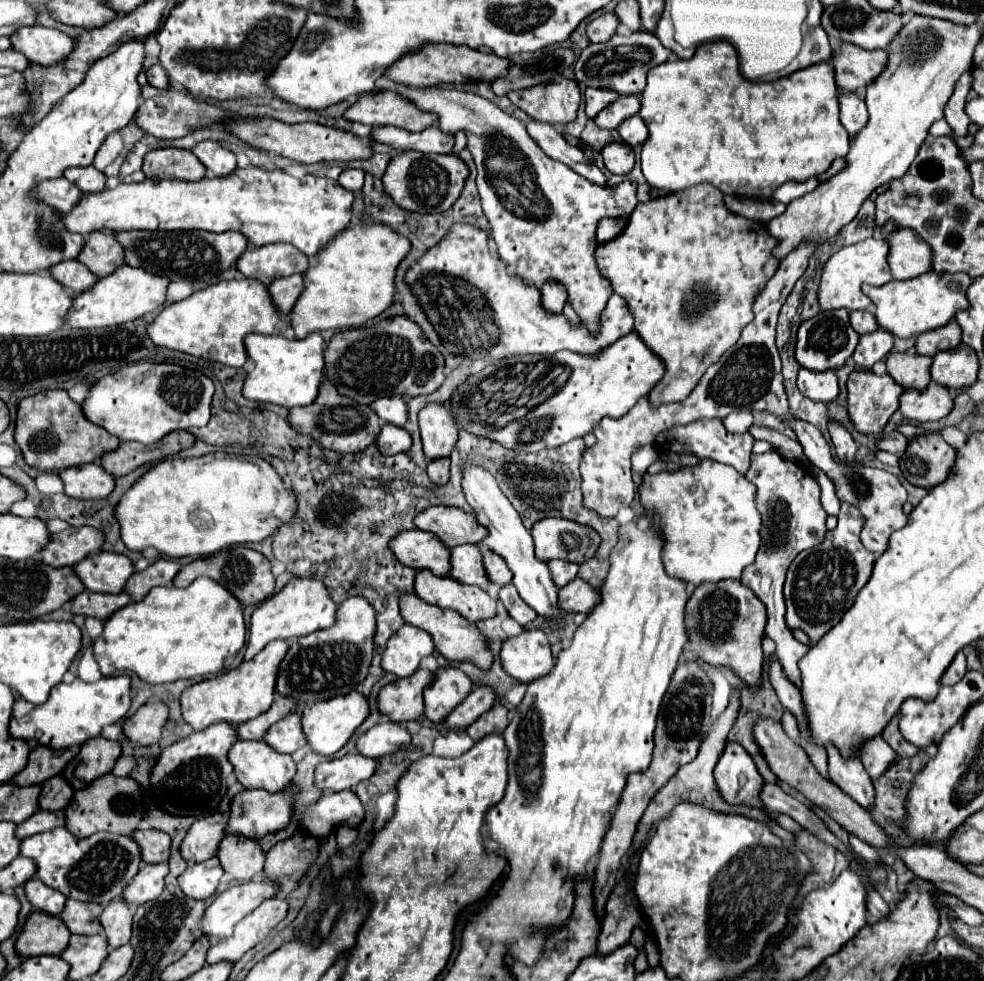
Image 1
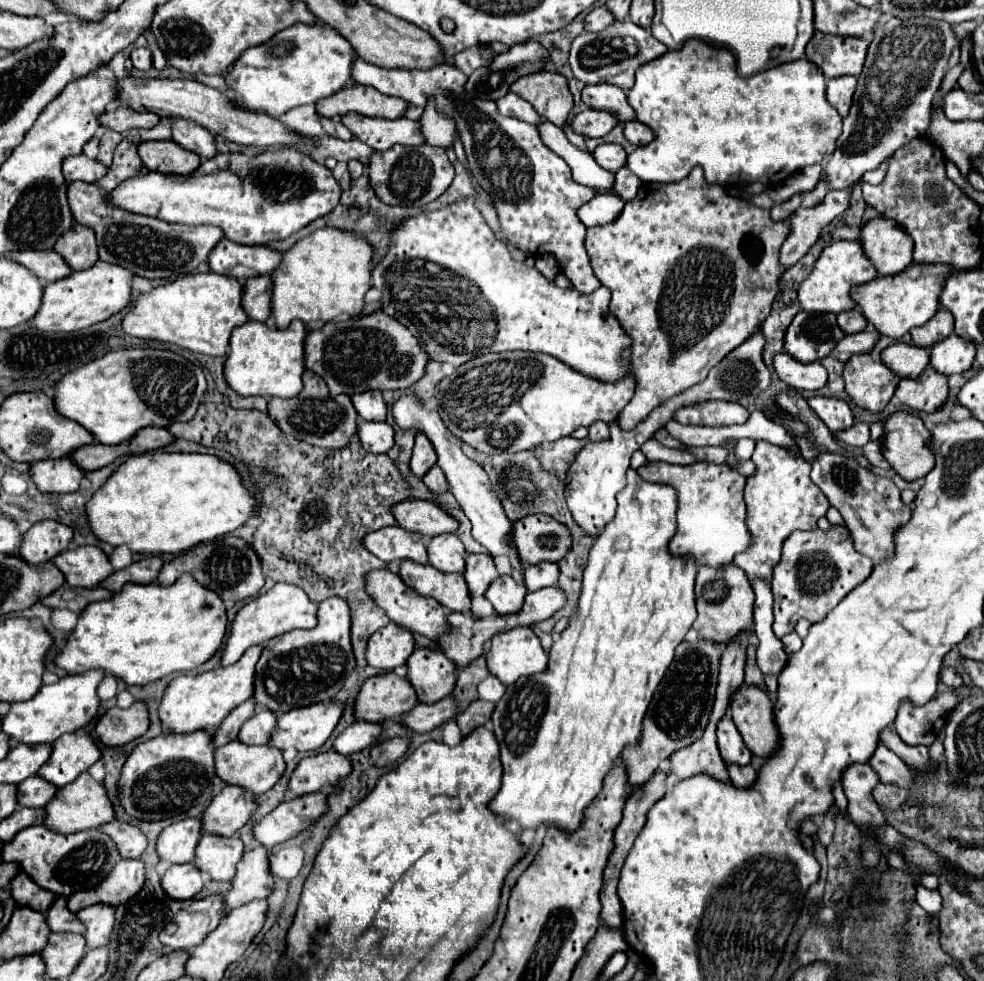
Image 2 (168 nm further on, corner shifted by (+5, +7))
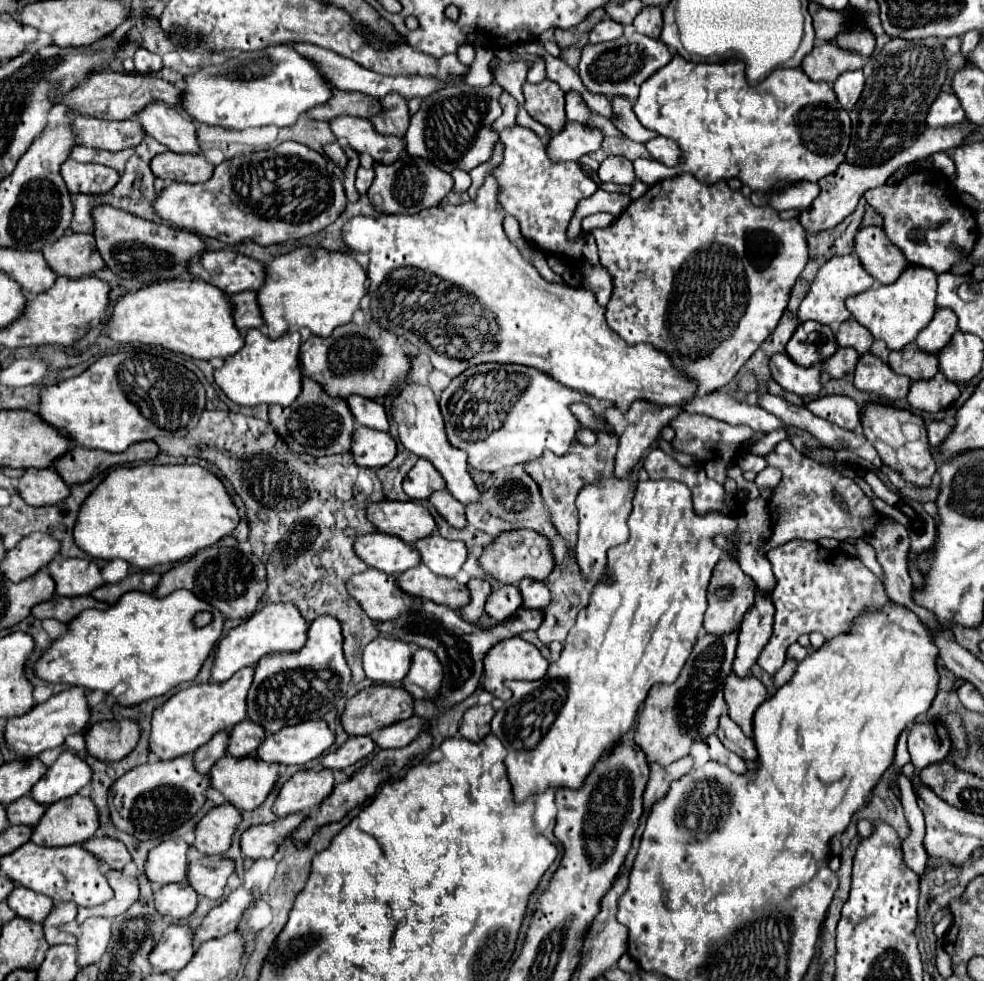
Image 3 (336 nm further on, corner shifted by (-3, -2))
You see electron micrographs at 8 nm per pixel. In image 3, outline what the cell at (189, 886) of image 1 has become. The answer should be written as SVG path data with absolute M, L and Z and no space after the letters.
M172 883L154 891L156 911L172 921L186 919L196 909L196 891L188 883Z

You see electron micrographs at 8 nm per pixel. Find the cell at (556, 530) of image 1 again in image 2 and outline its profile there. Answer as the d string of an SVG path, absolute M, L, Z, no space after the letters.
M532 514L514 522L514 544L518 548L520 558L528 564L538 564L542 560L560 562L570 550L570 528L550 518L550 514Z

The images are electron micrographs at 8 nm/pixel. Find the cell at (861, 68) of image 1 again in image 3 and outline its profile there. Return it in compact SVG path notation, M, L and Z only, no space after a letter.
M822 43L820 47L814 47L802 61L802 71L812 81L826 81L834 83L836 77L844 71L862 69L870 59L860 57L850 51L838 49L834 43Z

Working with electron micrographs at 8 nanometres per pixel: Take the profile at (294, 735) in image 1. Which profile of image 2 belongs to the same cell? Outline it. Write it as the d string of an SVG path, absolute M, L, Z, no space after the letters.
M258 710L254 718L250 718L238 734L238 740L244 744L268 744L270 730L278 724L278 714L270 714L270 710Z

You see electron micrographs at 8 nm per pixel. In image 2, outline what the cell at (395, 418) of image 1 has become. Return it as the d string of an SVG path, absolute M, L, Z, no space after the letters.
M368 390L362 394L354 394L352 402L362 420L374 420L374 422L386 420L388 406L386 406L380 390Z

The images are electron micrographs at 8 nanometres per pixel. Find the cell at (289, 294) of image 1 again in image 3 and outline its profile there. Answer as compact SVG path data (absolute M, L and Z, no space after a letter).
M242 291L238 295L232 295L230 303L234 303L234 325L238 329L252 329L264 325L254 291Z

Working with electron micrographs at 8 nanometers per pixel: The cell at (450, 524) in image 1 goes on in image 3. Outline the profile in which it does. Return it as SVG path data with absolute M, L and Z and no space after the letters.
M378 501L370 503L366 507L366 517L370 523L374 523L376 531L388 533L388 531L400 531L390 535L402 535L402 541L408 545L414 545L416 539L422 539L430 535L434 527L434 517L428 513L426 507L414 503L414 501Z

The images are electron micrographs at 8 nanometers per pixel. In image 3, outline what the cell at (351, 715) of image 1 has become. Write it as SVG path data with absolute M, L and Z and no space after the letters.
M304 721L292 727L282 727L278 733L266 733L256 755L266 763L304 765L324 755L332 743L334 733L324 721Z

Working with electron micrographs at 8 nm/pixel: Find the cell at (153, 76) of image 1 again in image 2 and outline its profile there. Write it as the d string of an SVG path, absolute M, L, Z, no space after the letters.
M136 48L136 50L132 52L130 60L132 60L134 68L140 70L140 72L148 72L148 70L152 68L152 56L150 56L150 52L148 52L146 48Z

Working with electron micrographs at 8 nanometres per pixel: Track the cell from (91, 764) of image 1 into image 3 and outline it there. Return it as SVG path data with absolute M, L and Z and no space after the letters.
M70 751L58 755L58 759L48 767L46 775L34 783L30 795L40 805L50 805L54 801L72 797L84 785L90 783L92 771L90 767Z

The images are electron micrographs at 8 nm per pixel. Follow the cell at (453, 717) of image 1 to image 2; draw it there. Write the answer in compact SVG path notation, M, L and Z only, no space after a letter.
M446 696L440 702L434 702L430 706L418 704L418 706L414 706L414 710L400 716L398 720L414 732L430 732L432 728L452 720L456 714L458 714L458 704L454 702L454 698Z

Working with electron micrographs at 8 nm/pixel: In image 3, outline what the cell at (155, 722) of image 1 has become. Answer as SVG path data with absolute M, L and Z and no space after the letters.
M100 721L94 723L86 733L86 751L102 761L120 761L124 759L138 743L140 729L136 721Z

